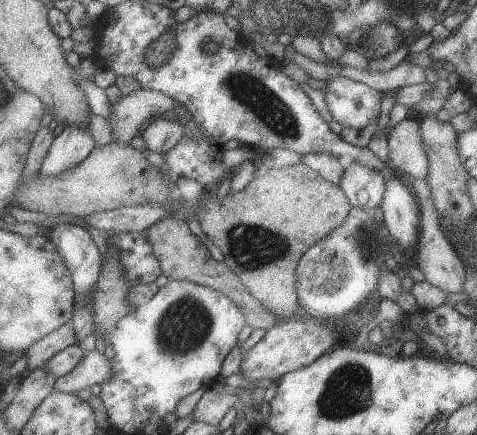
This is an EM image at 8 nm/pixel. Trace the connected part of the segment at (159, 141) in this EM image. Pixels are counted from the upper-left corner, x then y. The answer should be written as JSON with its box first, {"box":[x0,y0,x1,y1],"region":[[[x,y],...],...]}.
{"box":[143,119,187,155],"region":[[[156,119],[143,137],[150,150],[163,155],[175,149],[187,135],[186,125],[174,119]]]}

